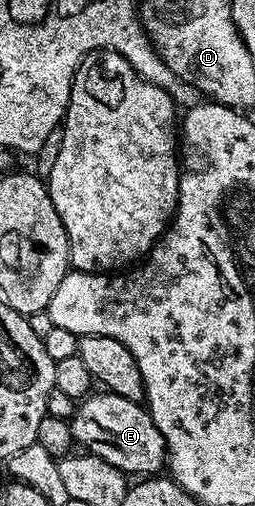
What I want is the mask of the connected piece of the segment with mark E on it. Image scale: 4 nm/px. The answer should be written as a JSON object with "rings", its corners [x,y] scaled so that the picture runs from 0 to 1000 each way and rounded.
{"rings":[[[380,771],[298,800],[278,844],[290,872],[306,879],[318,875],[337,895],[404,905],[404,913],[435,913],[471,933],[616,937],[651,923],[647,868],[565,796],[533,798],[424,771]]]}

